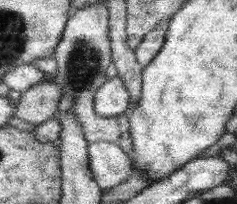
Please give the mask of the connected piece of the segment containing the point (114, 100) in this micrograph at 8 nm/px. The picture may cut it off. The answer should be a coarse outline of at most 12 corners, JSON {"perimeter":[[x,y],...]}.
{"perimeter":[[120,76],[96,96],[100,116],[118,117],[131,109],[132,94]]}

